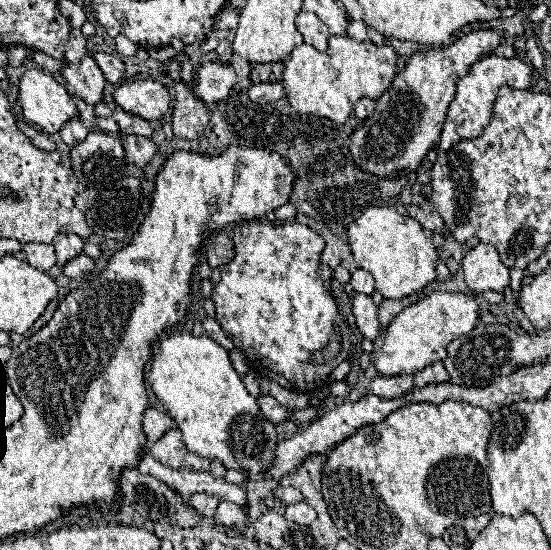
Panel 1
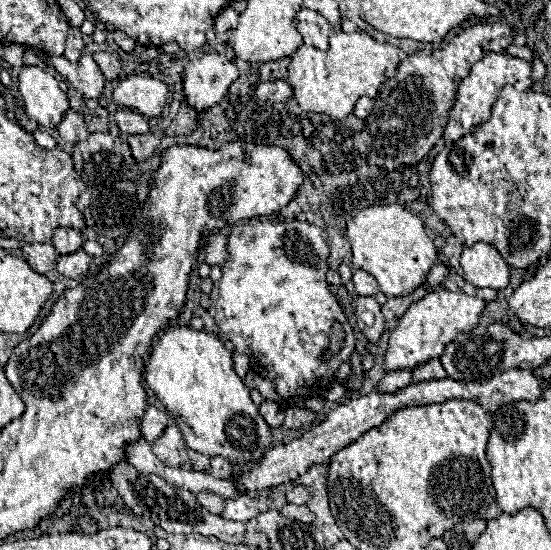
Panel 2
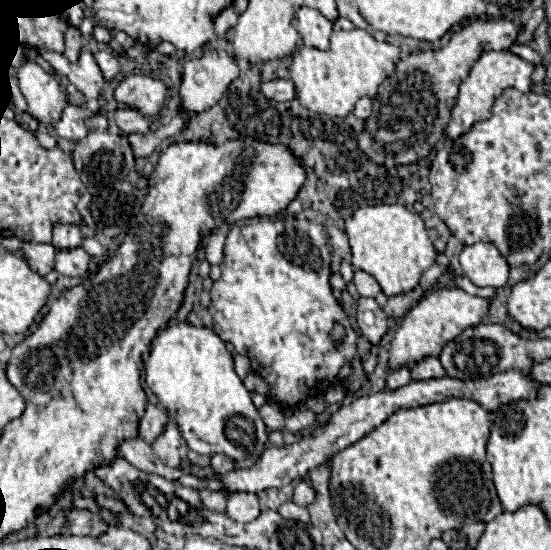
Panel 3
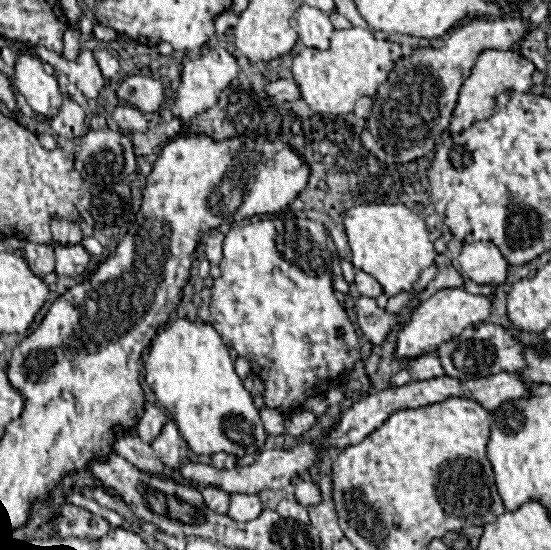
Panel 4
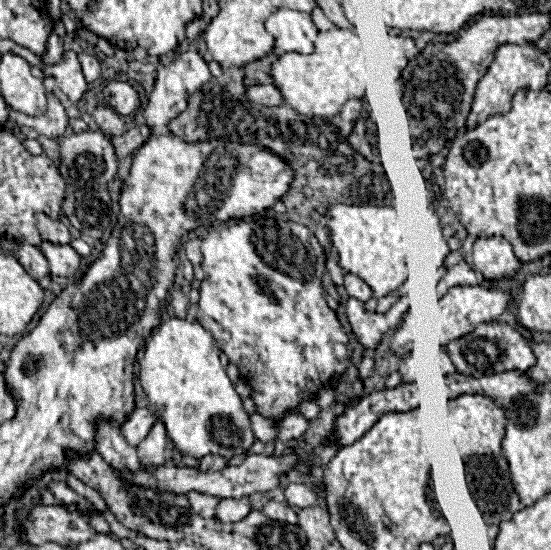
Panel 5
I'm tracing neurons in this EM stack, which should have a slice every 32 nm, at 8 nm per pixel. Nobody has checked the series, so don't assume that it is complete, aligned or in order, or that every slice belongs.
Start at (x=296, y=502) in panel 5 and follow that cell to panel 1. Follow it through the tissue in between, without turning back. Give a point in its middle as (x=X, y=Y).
(x=289, y=495)

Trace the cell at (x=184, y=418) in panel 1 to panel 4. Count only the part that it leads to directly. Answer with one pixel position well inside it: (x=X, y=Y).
(x=189, y=370)

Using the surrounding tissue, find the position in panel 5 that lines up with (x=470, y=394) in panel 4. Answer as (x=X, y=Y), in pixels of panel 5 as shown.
(x=483, y=391)

